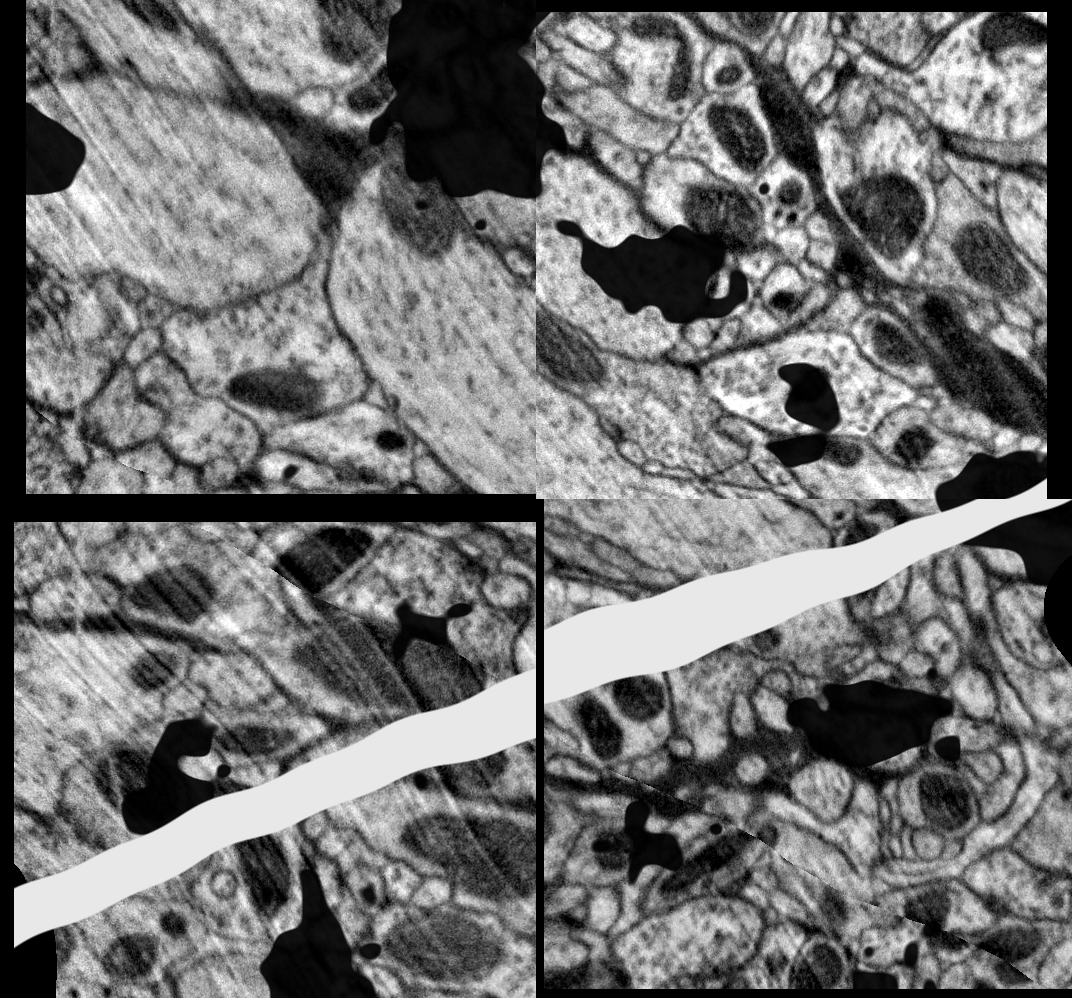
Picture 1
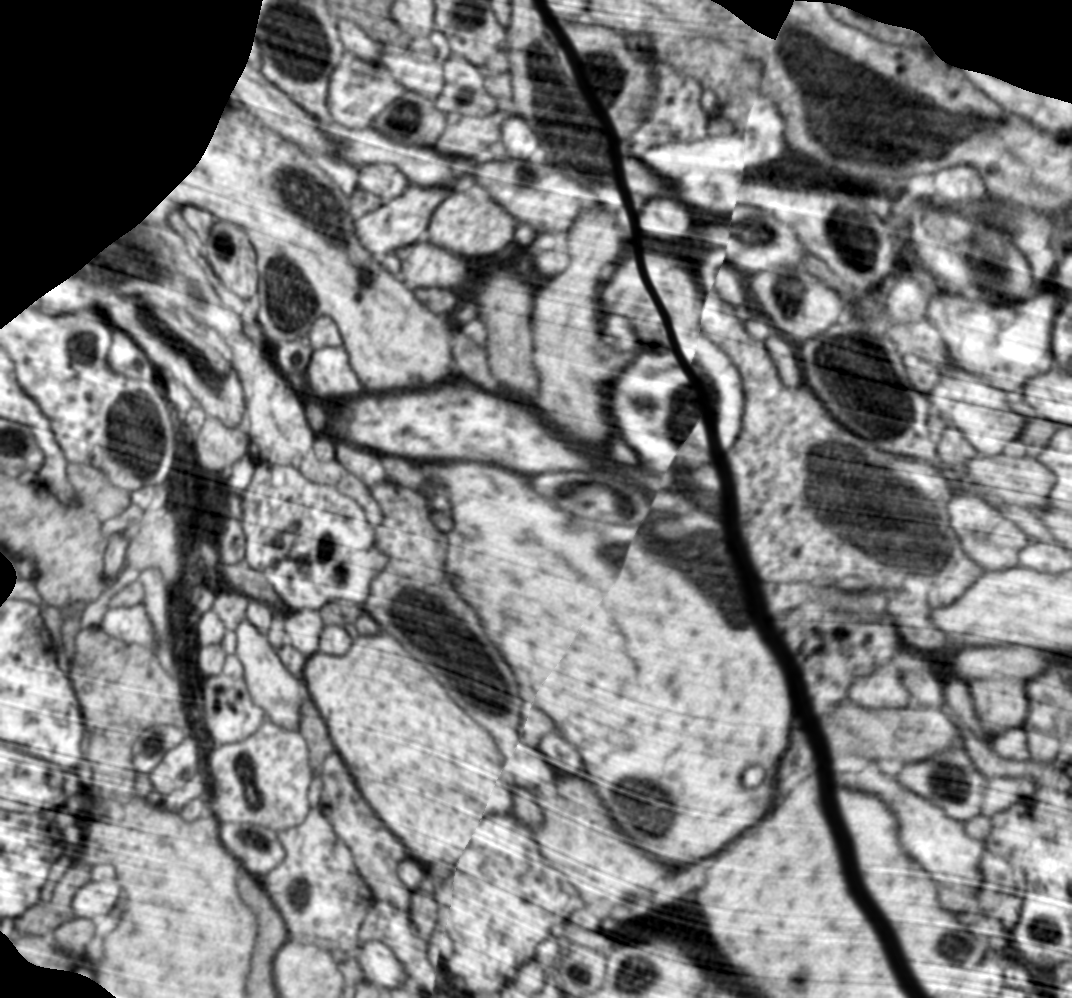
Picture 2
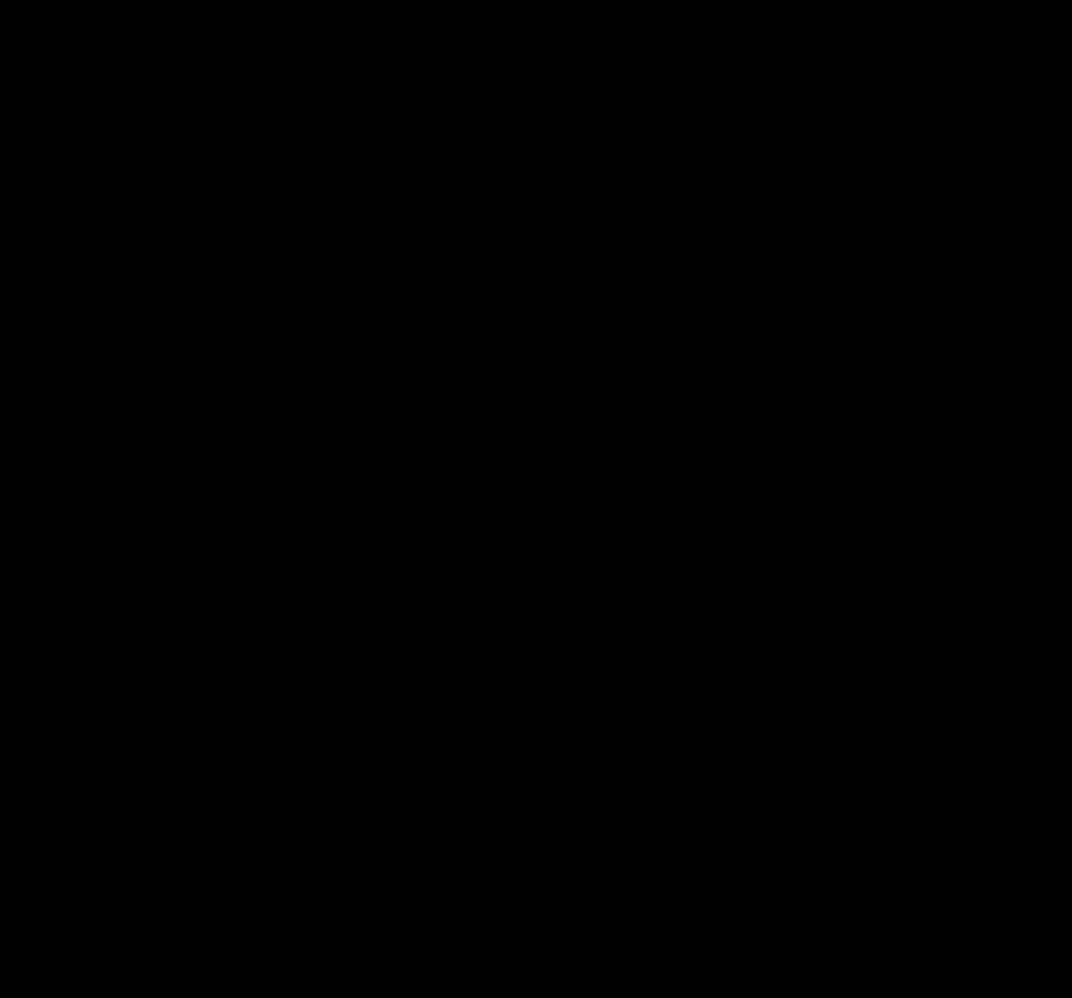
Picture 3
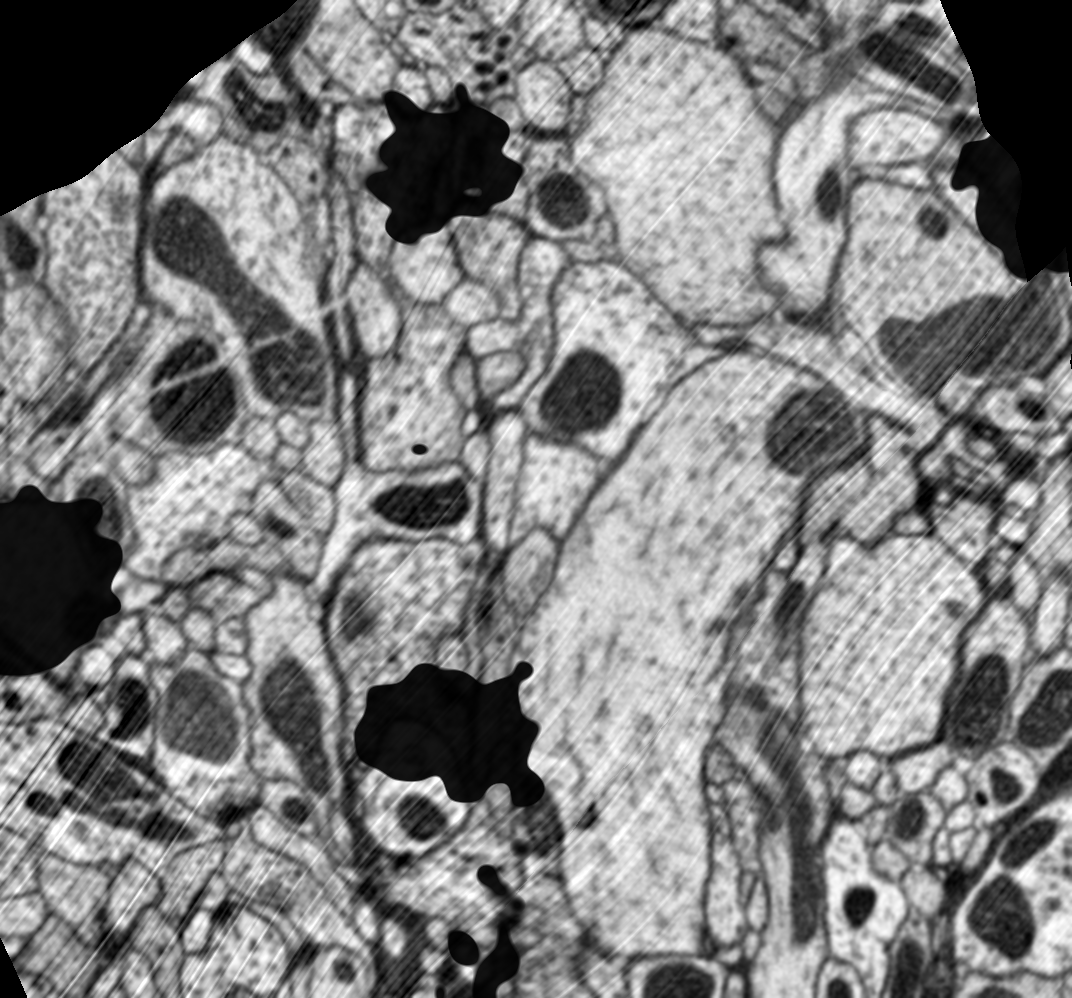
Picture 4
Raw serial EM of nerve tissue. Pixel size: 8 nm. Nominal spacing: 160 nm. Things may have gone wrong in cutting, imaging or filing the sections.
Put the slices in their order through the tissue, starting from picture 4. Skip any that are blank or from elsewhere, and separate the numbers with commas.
4, 1, 2

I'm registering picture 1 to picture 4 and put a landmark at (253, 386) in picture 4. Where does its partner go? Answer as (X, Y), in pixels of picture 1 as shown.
(131, 722)

